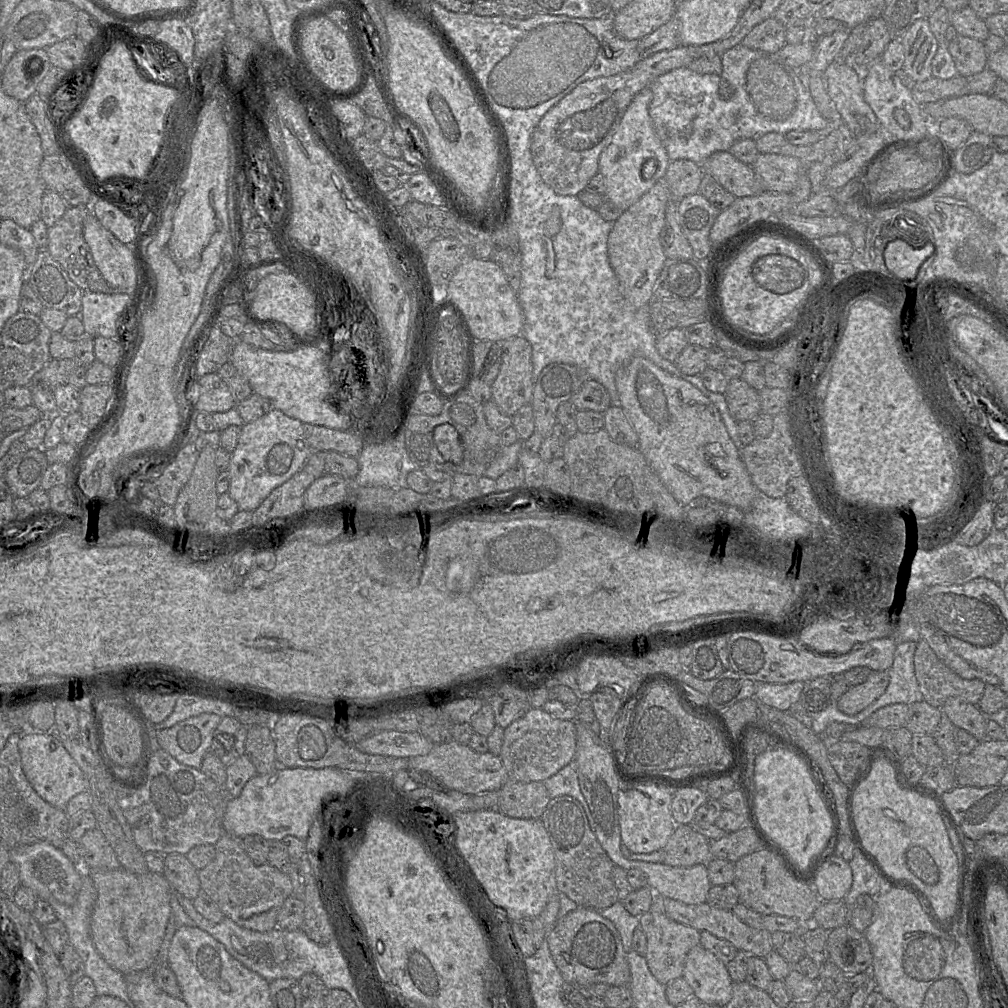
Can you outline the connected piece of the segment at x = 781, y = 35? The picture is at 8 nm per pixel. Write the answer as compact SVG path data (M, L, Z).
M772 16L757 24L741 44L750 49L776 53L786 44L785 33L786 26Z

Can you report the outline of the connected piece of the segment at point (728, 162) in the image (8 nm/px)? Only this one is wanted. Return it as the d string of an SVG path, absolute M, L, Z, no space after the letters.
M729 151L713 153L701 166L704 172L709 173L735 197L753 196L763 192L751 165L739 161Z

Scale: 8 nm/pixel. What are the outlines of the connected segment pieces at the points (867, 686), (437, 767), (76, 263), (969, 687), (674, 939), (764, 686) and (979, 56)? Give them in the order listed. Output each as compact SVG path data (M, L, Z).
M873 671L865 682L849 686L836 705L844 714L858 714L885 692L889 681L888 671Z
M454 740L448 743L435 744L426 755L411 757L408 768L428 774L442 785L459 792L475 795L485 791L500 790L509 780L509 775L500 756L489 751L479 753L469 745Z
M68 206L63 216L55 223L55 225L48 228L47 250L53 259L55 259L67 272L70 279L83 291L101 292L105 294L122 293L111 288L103 278L93 260L90 248L84 239L84 220L89 213L89 207L90 206Z
M924 639L917 642L914 669L924 700L938 708L949 697L961 697L977 705L987 684L980 679L960 677L937 657Z
M650 910L639 916L639 924L647 939L644 957L654 977L664 985L682 977L688 952L700 942L700 931Z
M793 681L786 684L755 682L754 697L765 705L788 711L798 702L805 682Z
M957 35L949 42L948 50L961 76L969 78L987 68L988 55L982 41Z

